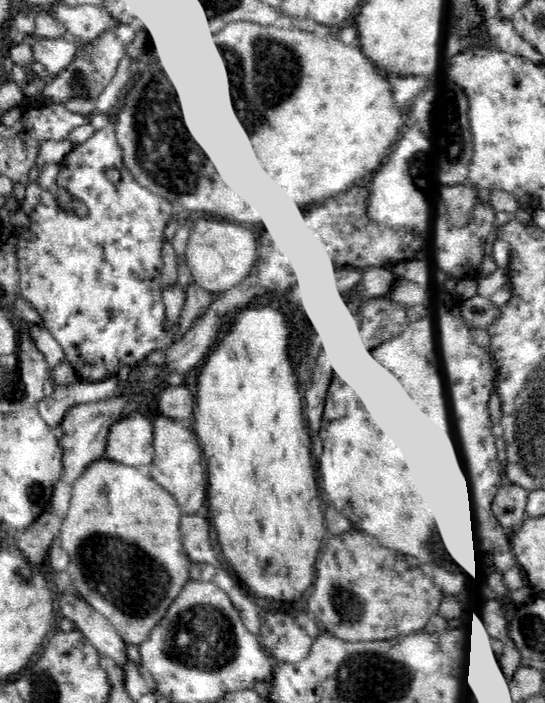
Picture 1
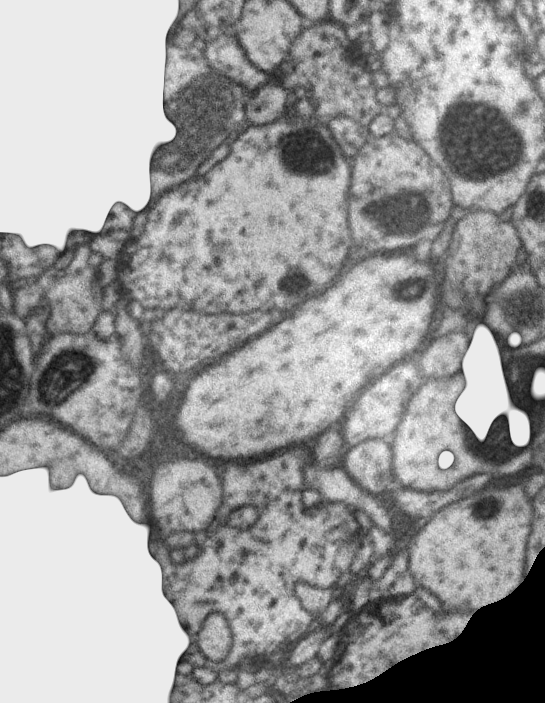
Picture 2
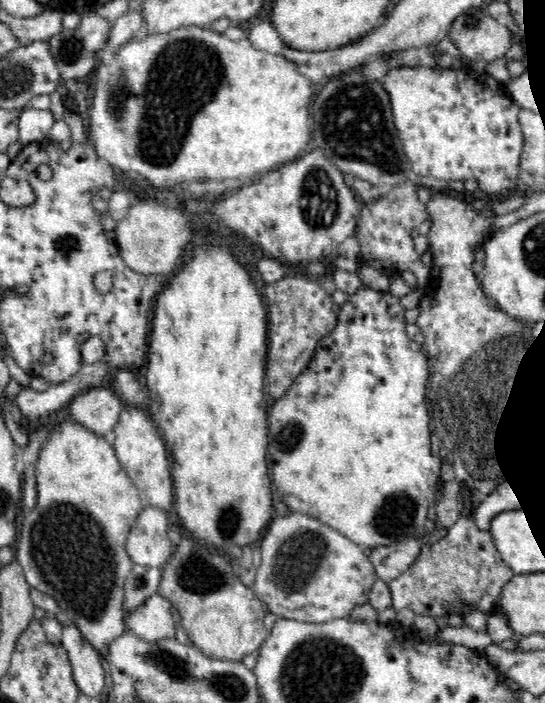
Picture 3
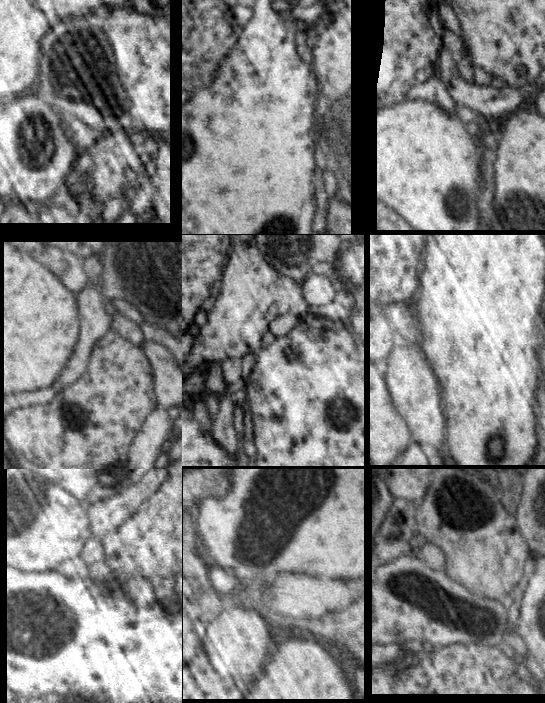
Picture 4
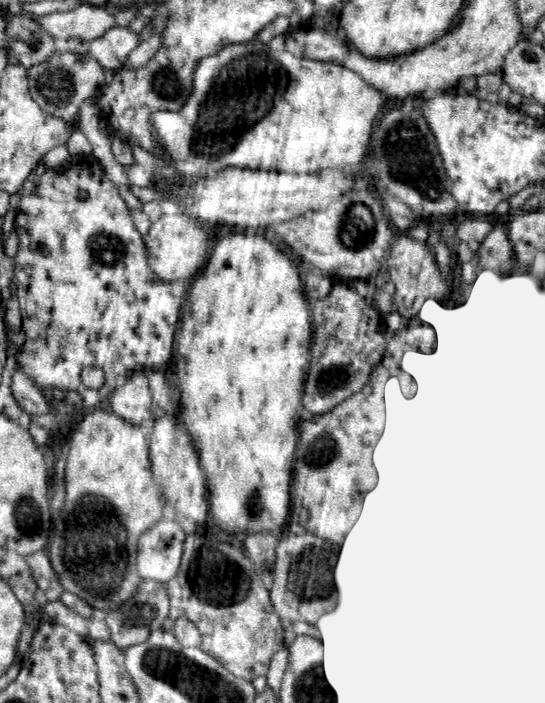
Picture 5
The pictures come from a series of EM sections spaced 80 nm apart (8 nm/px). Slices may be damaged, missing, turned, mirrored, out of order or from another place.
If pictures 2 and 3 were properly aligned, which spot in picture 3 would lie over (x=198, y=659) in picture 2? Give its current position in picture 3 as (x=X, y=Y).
(x=6, y=169)

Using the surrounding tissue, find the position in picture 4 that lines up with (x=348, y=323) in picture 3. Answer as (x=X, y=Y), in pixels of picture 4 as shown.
(x=238, y=38)

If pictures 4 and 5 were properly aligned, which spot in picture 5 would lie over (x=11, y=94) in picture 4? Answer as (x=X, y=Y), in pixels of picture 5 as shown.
(x=332, y=174)

